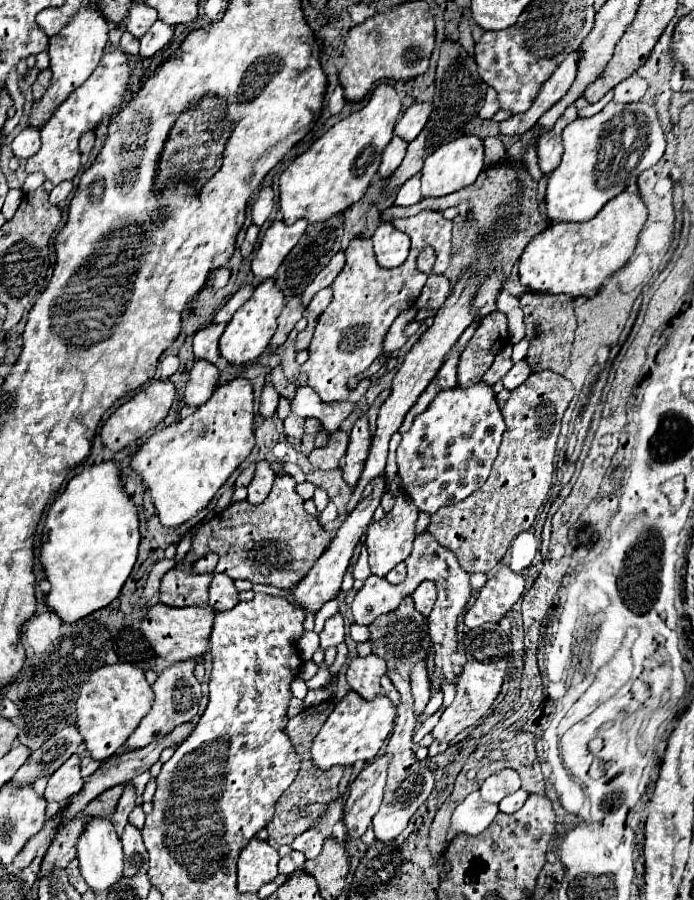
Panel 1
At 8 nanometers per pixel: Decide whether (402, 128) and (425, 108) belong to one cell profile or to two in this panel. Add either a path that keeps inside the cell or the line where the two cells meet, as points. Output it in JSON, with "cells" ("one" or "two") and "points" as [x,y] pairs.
{"cells":"one","points":[[413,117]]}

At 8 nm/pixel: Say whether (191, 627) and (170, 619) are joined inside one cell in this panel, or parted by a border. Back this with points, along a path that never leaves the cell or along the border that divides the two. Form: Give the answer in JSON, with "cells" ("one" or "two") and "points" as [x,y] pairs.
{"cells":"one","points":[[181,621]]}

